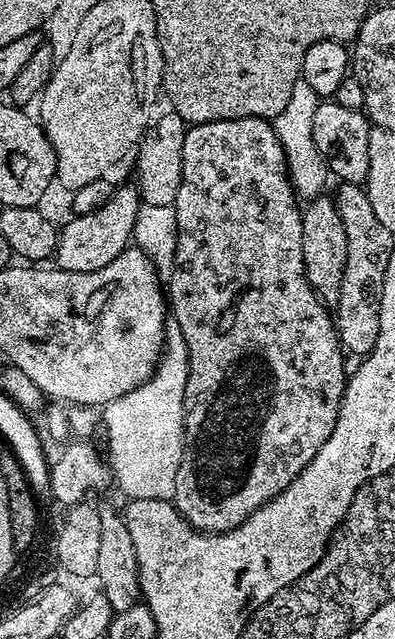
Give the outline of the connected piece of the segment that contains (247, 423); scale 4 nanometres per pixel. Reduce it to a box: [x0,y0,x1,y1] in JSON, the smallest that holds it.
[166,117,346,533]

